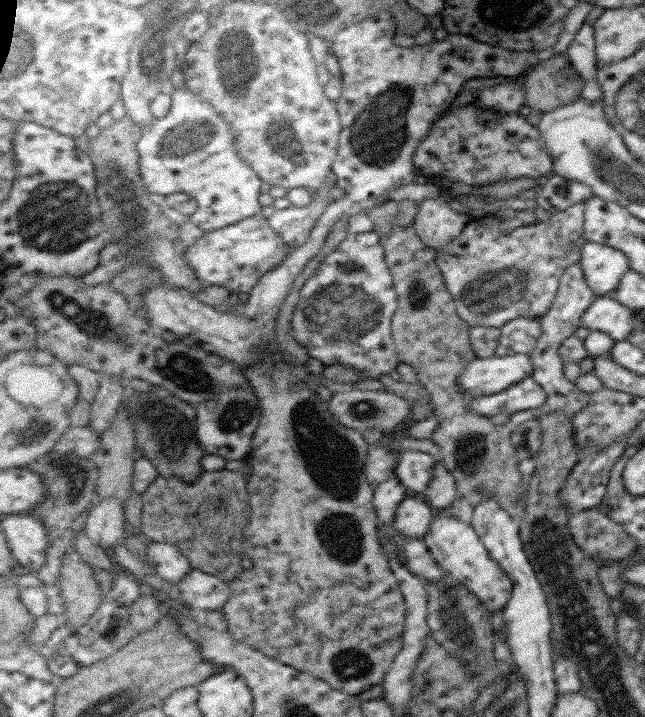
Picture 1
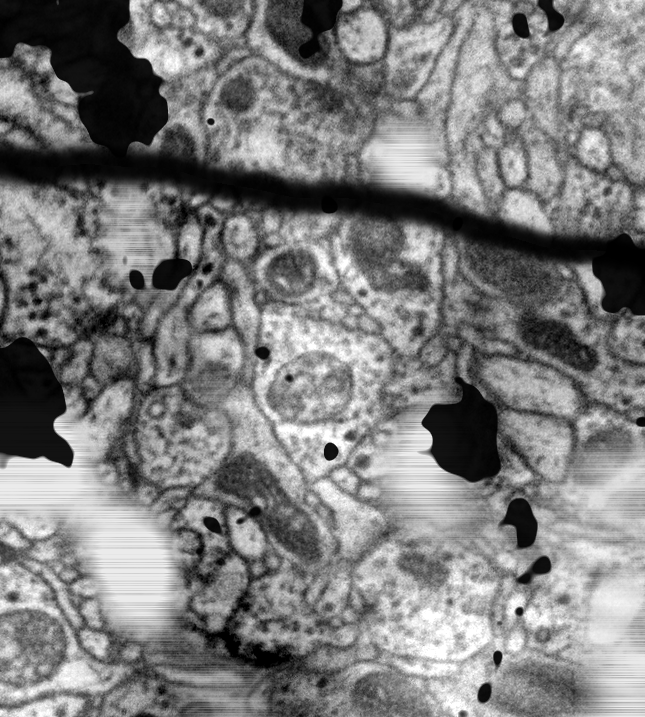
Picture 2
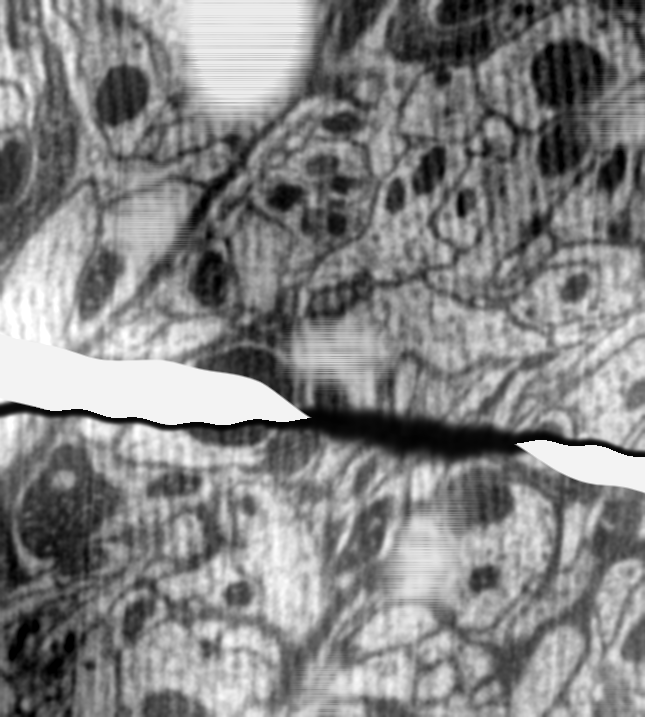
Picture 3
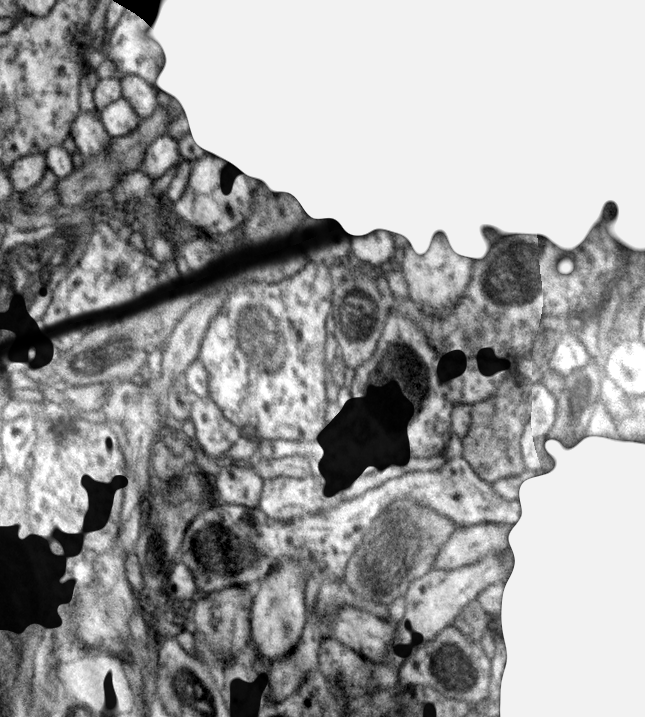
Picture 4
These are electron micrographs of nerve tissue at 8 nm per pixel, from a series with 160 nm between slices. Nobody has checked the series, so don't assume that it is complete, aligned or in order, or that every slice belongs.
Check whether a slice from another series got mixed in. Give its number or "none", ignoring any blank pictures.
3

